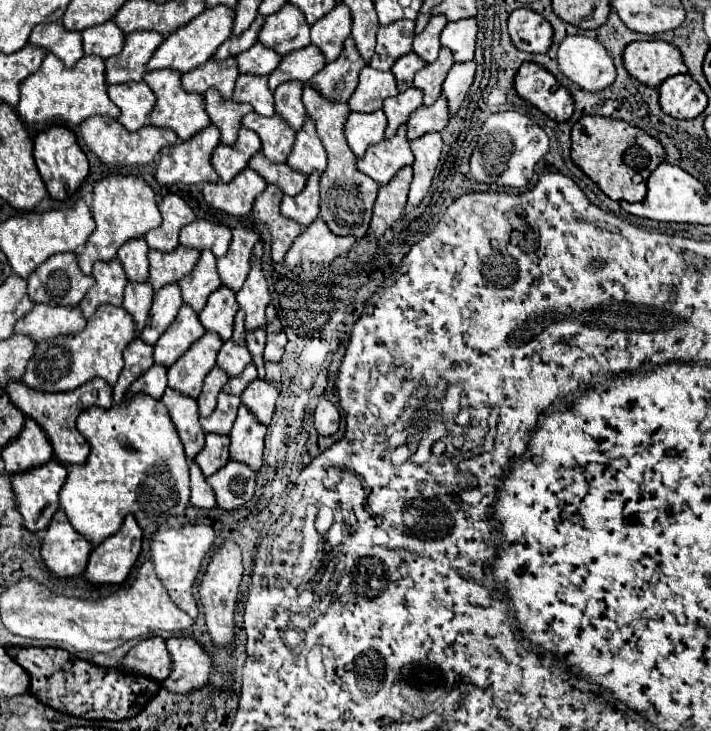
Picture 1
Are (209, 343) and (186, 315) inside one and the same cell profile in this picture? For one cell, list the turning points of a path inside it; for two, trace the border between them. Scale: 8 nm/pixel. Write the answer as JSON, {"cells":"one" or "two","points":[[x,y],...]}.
{"cells":"two","points":[[168,367],[172,367],[172,364],[177,362],[178,358],[207,331]]}

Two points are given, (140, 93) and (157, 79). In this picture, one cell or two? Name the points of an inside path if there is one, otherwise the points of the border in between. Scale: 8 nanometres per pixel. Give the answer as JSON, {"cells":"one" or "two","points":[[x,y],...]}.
{"cells":"two","points":[[143,81],[146,82],[146,84],[152,89],[152,92],[155,94],[156,97],[156,105],[154,106],[152,113],[149,115],[149,123]]}

